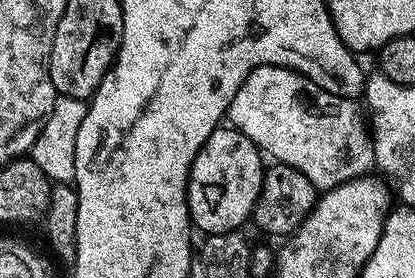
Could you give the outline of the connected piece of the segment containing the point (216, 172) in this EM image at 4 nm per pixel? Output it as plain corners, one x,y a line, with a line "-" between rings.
218,126
213,131
211,138
203,142
189,171
189,219
196,231
198,228
201,234
211,236
236,232
244,220
248,221
252,217
261,189
261,160
261,149
237,128

